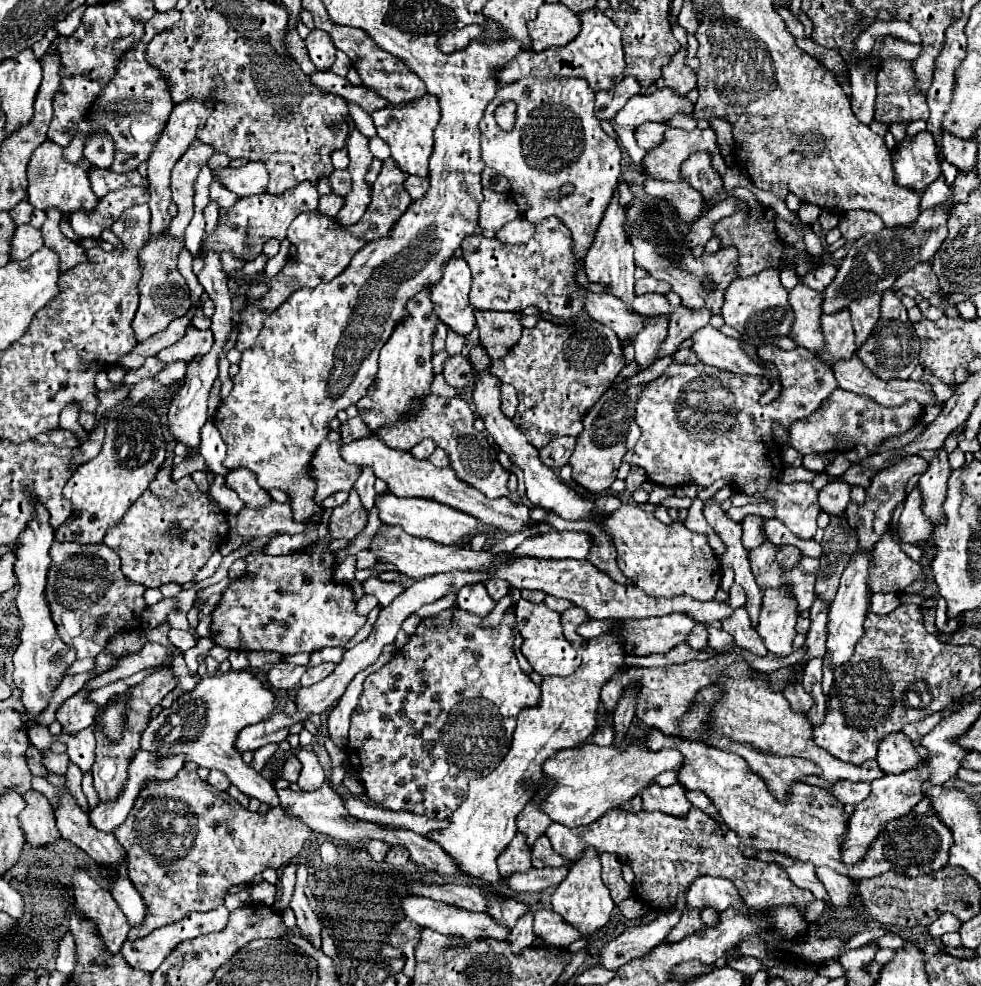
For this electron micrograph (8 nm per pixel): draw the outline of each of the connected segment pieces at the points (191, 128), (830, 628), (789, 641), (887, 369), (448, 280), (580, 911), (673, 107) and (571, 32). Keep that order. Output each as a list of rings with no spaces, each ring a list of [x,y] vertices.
[[[185,101],[175,105],[173,113],[169,115],[169,121],[161,133],[161,137],[157,139],[151,155],[149,155],[149,169],[147,169],[147,179],[149,179],[149,209],[151,209],[151,231],[163,231],[169,227],[171,217],[167,213],[167,207],[171,203],[171,189],[169,189],[169,177],[171,177],[171,169],[173,165],[181,159],[181,155],[187,151],[187,147],[191,145],[191,141],[197,135],[197,129],[201,125],[201,113],[203,119],[207,115],[211,115],[211,107],[207,107],[205,103],[193,103],[193,101]]]
[[[857,549],[857,555],[853,555],[851,563],[847,565],[847,569],[841,577],[841,585],[839,585],[837,595],[835,595],[835,601],[829,607],[829,615],[827,615],[827,653],[831,655],[831,669],[833,671],[851,659],[855,643],[863,635],[863,621],[865,621],[869,605],[871,605],[871,593],[867,589],[869,565],[871,565],[871,553],[863,555],[863,551]]]
[[[787,587],[767,589],[763,593],[763,607],[759,615],[757,633],[763,639],[767,651],[775,657],[787,657],[793,653],[797,617],[799,611],[795,607],[795,601],[789,599]]]
[[[885,291],[883,293],[883,303],[881,303],[881,315],[879,321],[875,325],[875,329],[871,331],[867,343],[863,343],[855,355],[859,357],[859,361],[879,379],[909,379],[909,375],[913,373],[913,369],[917,367],[917,359],[919,359],[919,339],[915,339],[915,331],[913,331],[913,323],[907,317],[907,309],[903,307],[901,299],[897,297],[897,293],[893,291]]]
[[[459,257],[449,259],[443,269],[441,281],[431,289],[431,301],[435,303],[435,315],[457,335],[467,337],[475,327],[473,307],[469,303],[471,271]]]
[[[587,851],[587,855],[583,855],[583,859],[579,859],[579,863],[573,863],[569,867],[569,875],[555,889],[555,893],[551,897],[551,905],[553,905],[553,911],[559,913],[563,917],[563,921],[573,925],[583,937],[593,935],[609,921],[615,903],[609,895],[607,887],[603,887],[599,855],[595,855],[595,851]]]
[[[659,89],[653,95],[635,95],[635,99],[631,99],[619,115],[615,115],[615,123],[629,127],[639,127],[647,121],[667,123],[677,113],[691,115],[693,103],[675,91]]]
[[[543,3],[537,11],[537,19],[531,21],[529,37],[535,51],[547,51],[551,47],[563,47],[571,43],[581,31],[581,21],[563,3]]]

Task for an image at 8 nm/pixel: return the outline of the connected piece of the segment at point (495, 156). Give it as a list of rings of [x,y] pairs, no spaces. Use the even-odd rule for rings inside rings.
[[[521,79],[519,83],[515,83],[515,87],[503,87],[495,93],[495,99],[489,103],[479,123],[481,157],[485,165],[509,179],[511,197],[515,199],[515,203],[521,209],[521,215],[529,223],[541,223],[551,215],[563,221],[563,225],[573,235],[573,253],[577,261],[585,259],[591,241],[595,239],[595,231],[603,219],[603,213],[613,199],[615,183],[619,181],[621,175],[621,165],[619,165],[621,147],[599,127],[599,119],[595,117],[593,103],[595,103],[595,93],[591,91],[591,87],[587,87],[587,83],[583,83],[583,79]],[[503,101],[517,103],[517,119],[511,131],[499,129],[493,117],[493,111]],[[563,183],[571,183],[575,187],[573,193],[559,201],[547,199],[547,193],[551,189],[559,189]]]

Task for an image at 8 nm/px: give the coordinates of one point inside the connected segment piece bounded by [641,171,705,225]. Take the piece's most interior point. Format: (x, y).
(688, 205)

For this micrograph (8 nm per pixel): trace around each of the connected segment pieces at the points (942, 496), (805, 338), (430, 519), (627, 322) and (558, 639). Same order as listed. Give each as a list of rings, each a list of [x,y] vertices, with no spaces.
[[[941,447],[935,455],[933,461],[929,461],[927,471],[919,479],[919,491],[921,491],[921,507],[923,515],[931,521],[933,529],[945,523],[945,513],[943,513],[943,503],[947,499],[947,481],[951,477],[951,467],[947,459],[947,451]]]
[[[799,283],[789,293],[789,305],[793,309],[793,325],[789,331],[789,337],[799,345],[813,353],[819,353],[825,347],[823,331],[821,331],[821,303],[823,295],[819,291],[811,291],[811,287]]]
[[[385,493],[375,497],[375,507],[379,509],[379,519],[385,525],[399,525],[409,535],[425,537],[441,545],[455,545],[459,539],[463,539],[469,531],[473,531],[479,525],[479,521],[471,519],[471,515],[463,515],[461,511],[455,511],[453,507],[435,503],[431,499],[401,499],[397,495]]]
[[[585,291],[583,311],[597,323],[611,327],[617,335],[631,335],[635,337],[641,331],[647,317],[635,315],[635,311],[623,311],[623,303],[613,295],[597,295]]]
[[[521,599],[517,603],[515,615],[517,615],[517,623],[519,623],[519,633],[523,637],[521,653],[525,655],[525,659],[533,667],[533,671],[537,671],[541,677],[567,677],[579,667],[581,659],[563,635],[563,625],[561,625],[561,615],[559,613],[551,611],[545,603],[531,603],[531,601]]]

